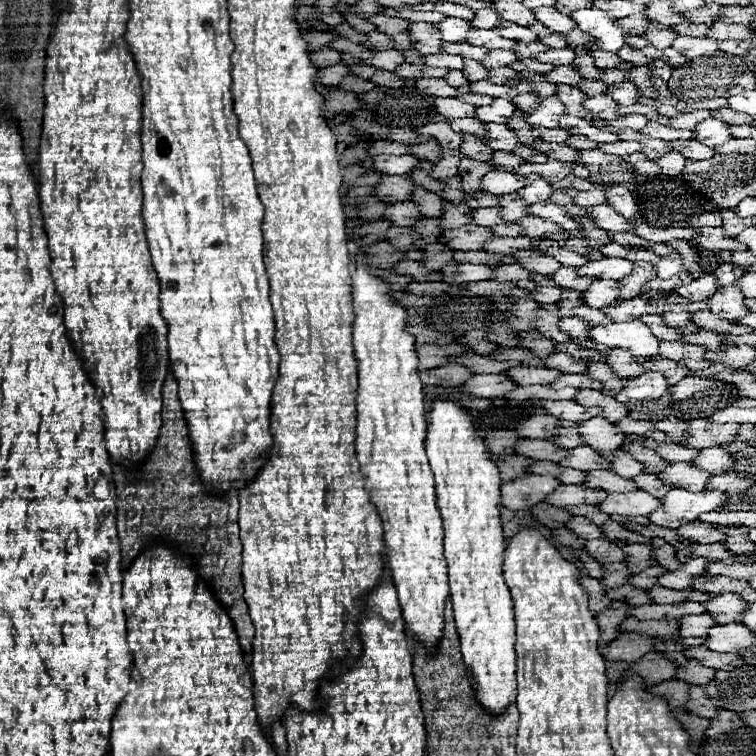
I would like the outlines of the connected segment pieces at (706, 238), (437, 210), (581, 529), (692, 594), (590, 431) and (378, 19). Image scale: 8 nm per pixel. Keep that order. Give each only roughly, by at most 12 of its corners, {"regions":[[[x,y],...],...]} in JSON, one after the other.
{"regions":[[[701,227],[691,243],[701,249],[737,251],[741,243],[725,239],[721,227]],[[413,189],[411,201],[423,217],[441,217],[439,193]],[[573,517],[565,523],[581,539],[603,535],[595,523],[585,517]],[[651,587],[647,595],[655,603],[675,601],[701,601],[709,593],[701,591],[675,591],[675,589]],[[605,417],[577,423],[583,443],[613,451],[625,435]],[[373,15],[373,23],[385,35],[401,33],[409,21],[387,15]]]}

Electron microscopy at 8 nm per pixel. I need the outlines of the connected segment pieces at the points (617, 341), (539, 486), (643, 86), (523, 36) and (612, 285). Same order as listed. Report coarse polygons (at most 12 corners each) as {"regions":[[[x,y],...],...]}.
{"regions":[[[639,319],[593,327],[587,337],[635,357],[655,357],[659,339]],[[525,475],[501,485],[511,511],[541,503],[561,483]],[[633,67],[627,73],[637,91],[655,97],[651,87],[651,69]],[[501,21],[497,33],[515,41],[537,41],[529,27]],[[593,281],[583,305],[603,309],[617,301],[617,281]]]}

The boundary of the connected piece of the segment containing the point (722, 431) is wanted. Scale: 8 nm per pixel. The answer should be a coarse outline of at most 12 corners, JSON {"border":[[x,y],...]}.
{"border":[[689,421],[679,443],[691,449],[727,445],[739,425]]}

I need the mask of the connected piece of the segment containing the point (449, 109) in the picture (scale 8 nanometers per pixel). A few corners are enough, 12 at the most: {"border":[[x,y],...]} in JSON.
{"border":[[453,97],[435,99],[433,107],[447,119],[473,117],[475,107]]}

